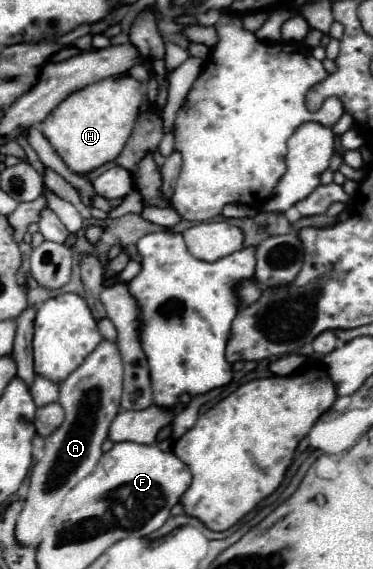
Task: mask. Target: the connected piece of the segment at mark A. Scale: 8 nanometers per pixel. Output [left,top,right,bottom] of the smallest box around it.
[16,341,124,545]

